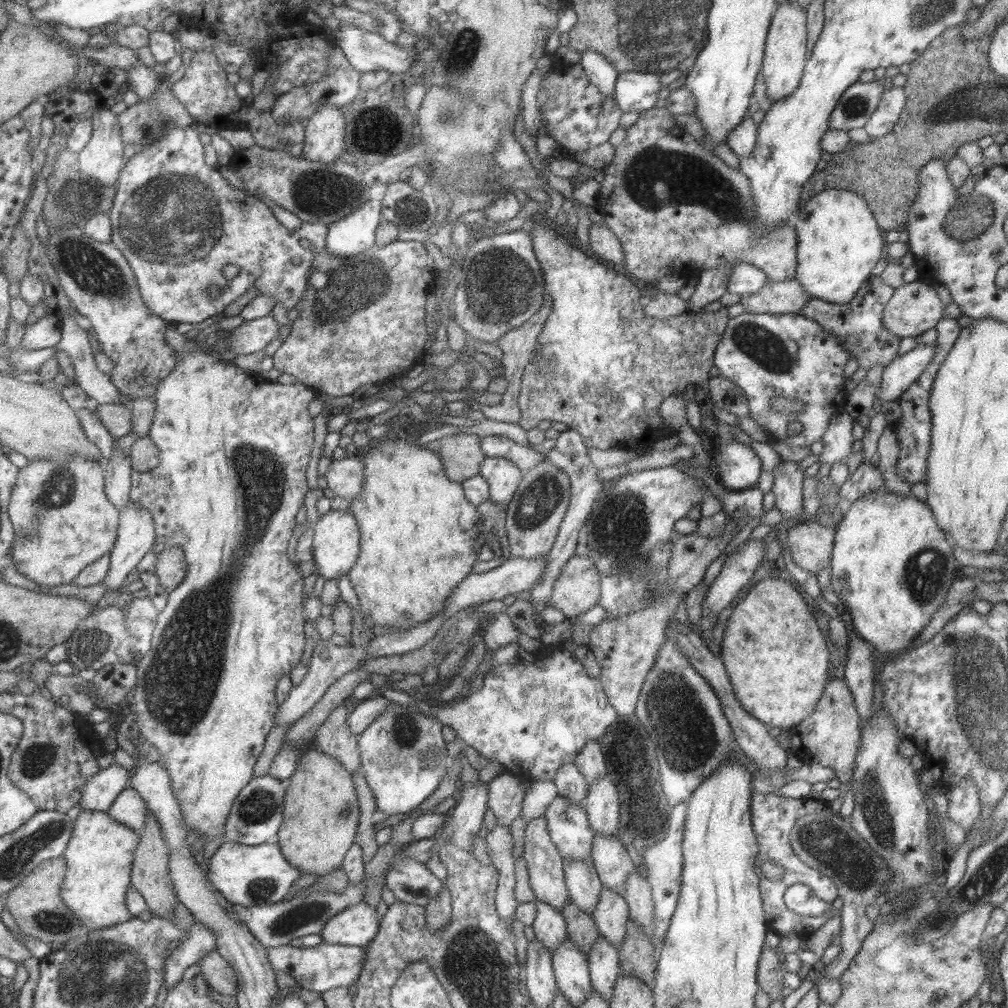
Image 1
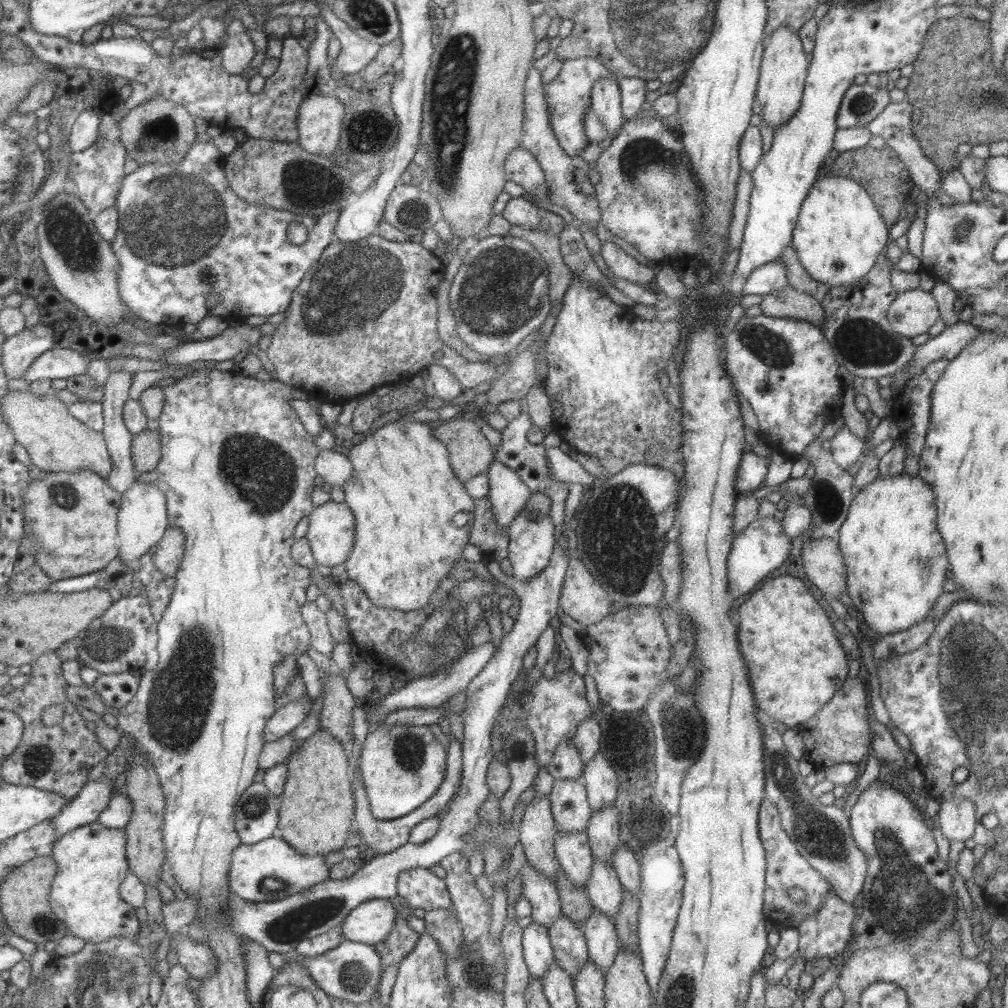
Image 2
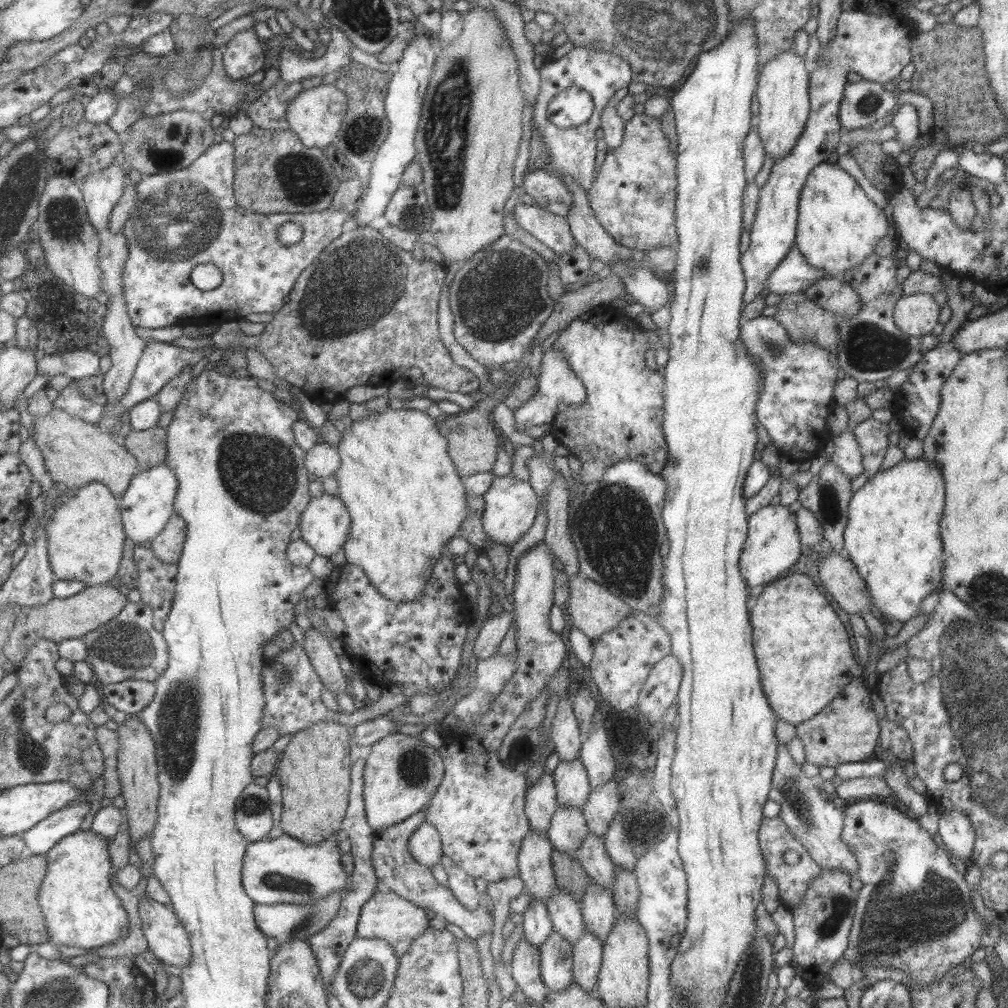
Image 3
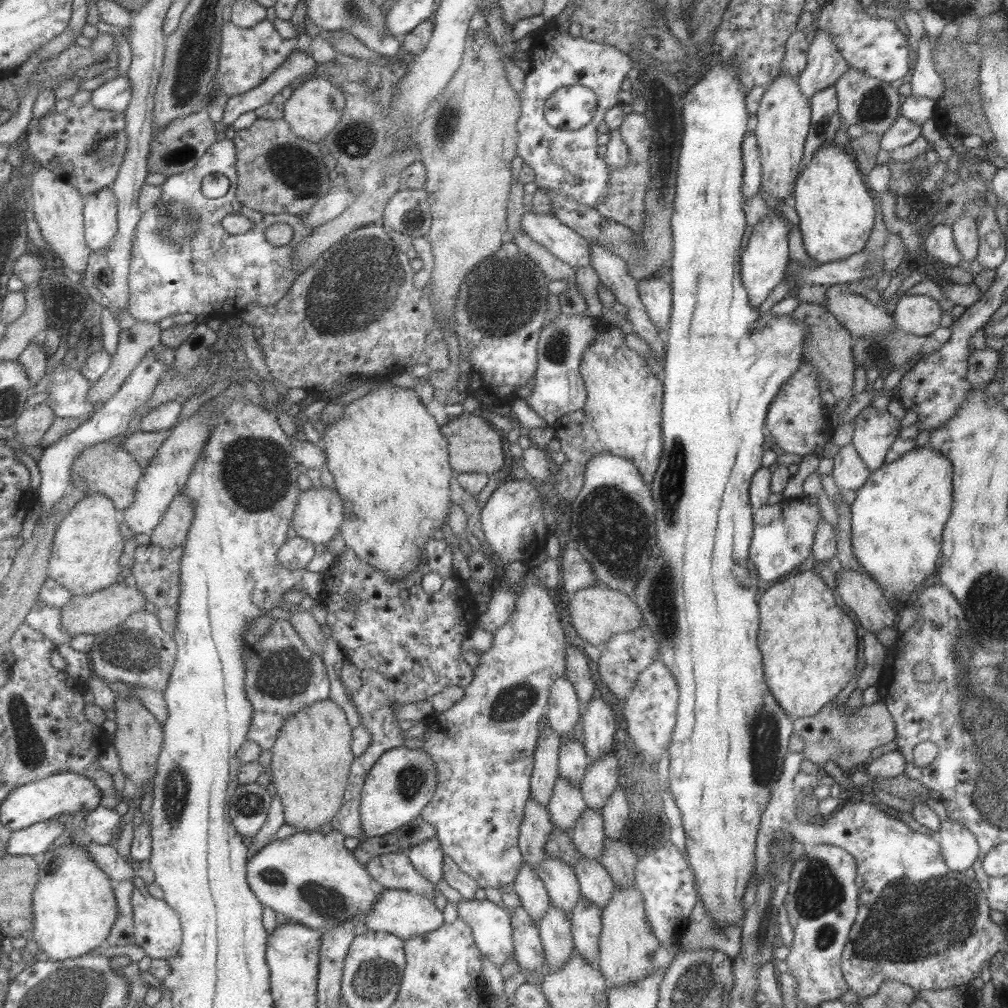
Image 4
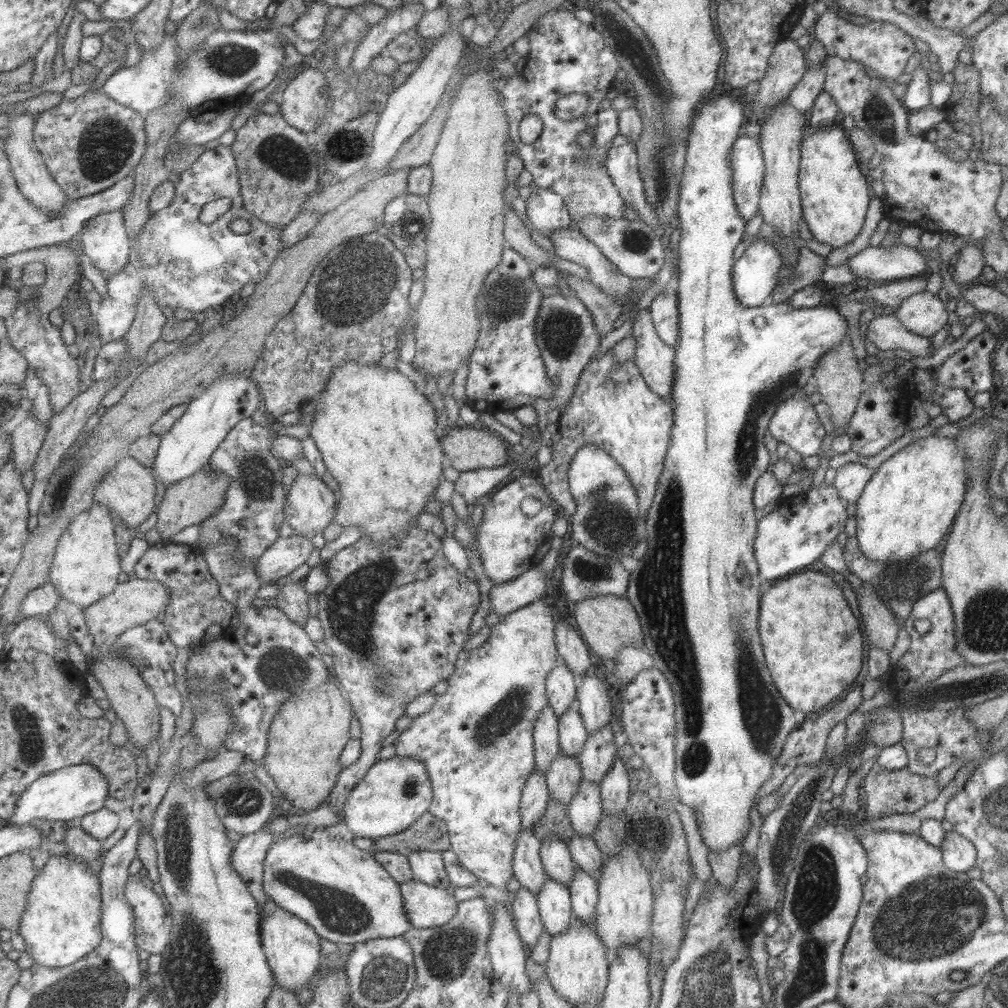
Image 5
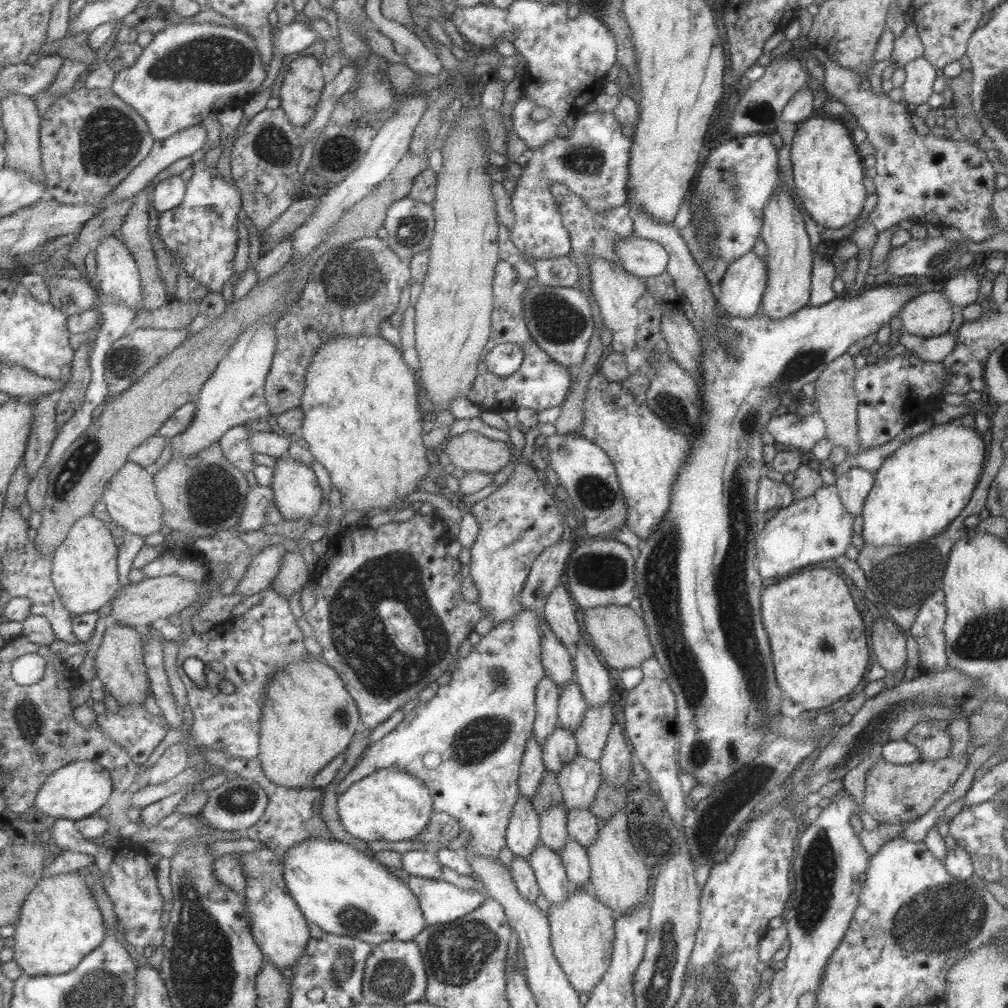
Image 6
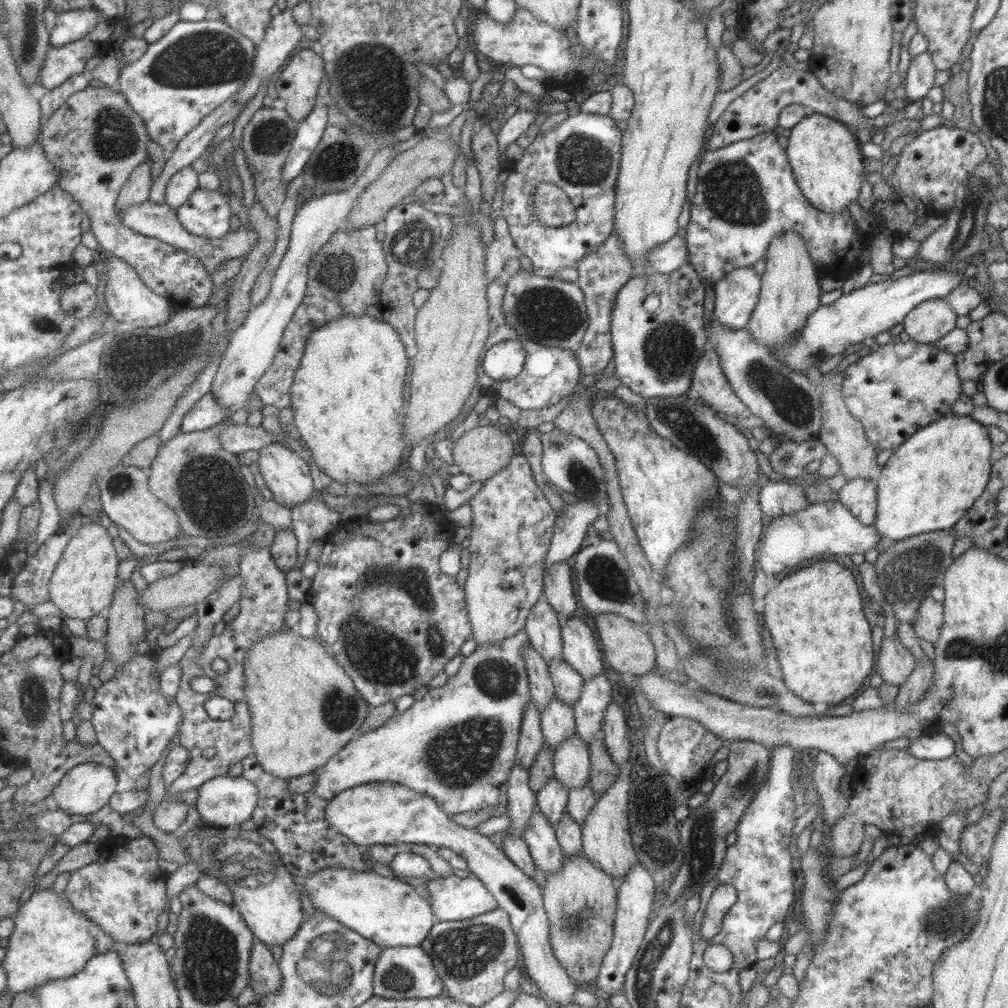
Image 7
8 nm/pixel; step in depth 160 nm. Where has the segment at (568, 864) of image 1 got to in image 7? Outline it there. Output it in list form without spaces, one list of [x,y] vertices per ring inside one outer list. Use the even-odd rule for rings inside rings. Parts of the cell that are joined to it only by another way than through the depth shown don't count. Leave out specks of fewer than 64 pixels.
[[[554,698],[540,711],[540,731],[544,738],[544,746],[554,750],[576,732],[573,705]]]

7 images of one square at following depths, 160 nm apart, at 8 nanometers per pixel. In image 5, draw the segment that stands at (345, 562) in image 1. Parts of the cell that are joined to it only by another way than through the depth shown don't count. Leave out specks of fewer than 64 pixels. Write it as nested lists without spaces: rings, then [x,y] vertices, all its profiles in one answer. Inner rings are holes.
[[[298,473],[287,491],[285,520],[297,534],[313,536],[334,521],[338,496],[317,475]]]

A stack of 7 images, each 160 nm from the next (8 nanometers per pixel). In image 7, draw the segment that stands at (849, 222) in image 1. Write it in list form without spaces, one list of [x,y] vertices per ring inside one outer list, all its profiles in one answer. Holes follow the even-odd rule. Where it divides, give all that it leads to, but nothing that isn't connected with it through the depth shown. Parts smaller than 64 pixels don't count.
[[[809,112],[793,128],[790,128],[787,140],[788,145],[784,149],[792,176],[808,204],[828,214],[840,214],[842,210],[848,210],[848,206],[857,200],[859,186],[866,173],[865,158],[861,153],[859,154],[858,139],[854,131],[834,118]]]

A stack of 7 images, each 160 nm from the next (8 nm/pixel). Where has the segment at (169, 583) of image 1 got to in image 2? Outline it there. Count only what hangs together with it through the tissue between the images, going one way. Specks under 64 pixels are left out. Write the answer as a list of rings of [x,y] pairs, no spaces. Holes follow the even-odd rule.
[[[170,526],[158,542],[154,560],[161,573],[177,576],[186,555],[187,536],[179,526]]]

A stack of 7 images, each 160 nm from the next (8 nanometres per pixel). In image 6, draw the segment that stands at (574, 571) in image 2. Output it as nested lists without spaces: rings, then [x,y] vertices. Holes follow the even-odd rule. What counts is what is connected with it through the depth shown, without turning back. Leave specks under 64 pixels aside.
[[[608,604],[586,608],[583,611],[583,624],[591,644],[603,656],[603,662],[619,672],[639,667],[641,662],[653,654],[643,619],[637,614],[633,605]]]

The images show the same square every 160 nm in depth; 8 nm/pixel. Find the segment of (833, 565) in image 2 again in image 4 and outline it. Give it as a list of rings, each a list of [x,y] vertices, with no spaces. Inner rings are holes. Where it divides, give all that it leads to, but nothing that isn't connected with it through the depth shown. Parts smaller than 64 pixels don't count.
[[[843,569],[839,573],[834,573],[837,596],[855,614],[855,618],[857,618],[857,622],[861,624],[862,628],[875,634],[882,628],[891,628],[893,626],[895,614],[891,611],[880,586],[869,575],[865,572],[861,574],[851,569]]]

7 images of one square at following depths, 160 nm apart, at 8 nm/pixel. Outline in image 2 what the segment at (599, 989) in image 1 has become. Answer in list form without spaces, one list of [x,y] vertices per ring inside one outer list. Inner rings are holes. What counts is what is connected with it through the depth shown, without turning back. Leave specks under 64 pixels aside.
[[[592,910],[581,928],[586,940],[588,960],[603,975],[611,966],[619,949],[618,936],[612,920],[613,918]]]

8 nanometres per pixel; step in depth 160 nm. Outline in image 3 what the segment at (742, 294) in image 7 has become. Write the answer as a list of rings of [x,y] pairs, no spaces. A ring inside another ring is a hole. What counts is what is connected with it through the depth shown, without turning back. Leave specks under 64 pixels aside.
[[[884,1],[879,10],[881,10],[881,12],[877,12],[879,16],[875,16],[873,12],[860,12],[859,10],[841,11],[836,22],[835,34],[824,44],[824,51],[820,59],[810,67],[808,76],[809,112],[803,130],[799,133],[793,148],[773,162],[767,180],[758,188],[757,208],[749,231],[750,243],[746,252],[740,254],[740,265],[745,280],[745,290],[742,296],[744,304],[764,294],[769,271],[772,271],[774,266],[781,262],[786,252],[793,246],[802,186],[811,170],[817,164],[824,162],[823,160],[827,160],[839,144],[843,128],[838,119],[838,106],[842,99],[843,88],[847,83],[845,74],[849,71],[856,72],[864,80],[883,85],[899,75],[903,66],[912,60],[910,48],[912,37],[916,33],[913,26],[909,24],[906,16],[899,13],[899,7],[893,6],[889,1]]]

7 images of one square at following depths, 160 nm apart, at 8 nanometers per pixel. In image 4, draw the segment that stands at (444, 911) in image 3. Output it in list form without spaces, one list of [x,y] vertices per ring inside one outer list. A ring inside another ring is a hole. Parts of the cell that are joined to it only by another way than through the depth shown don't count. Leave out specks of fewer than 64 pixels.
[[[406,853],[377,855],[364,864],[364,869],[380,889],[407,890],[425,896],[425,899],[434,898],[434,884],[413,868]],[[489,900],[457,903],[457,919],[470,926],[471,934],[481,955],[497,968],[513,957],[512,928],[506,908],[499,908]]]

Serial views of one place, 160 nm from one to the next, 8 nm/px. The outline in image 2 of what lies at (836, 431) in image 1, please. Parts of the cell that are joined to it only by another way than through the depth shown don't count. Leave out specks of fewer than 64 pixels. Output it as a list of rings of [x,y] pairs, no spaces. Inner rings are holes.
[[[845,425],[828,441],[832,459],[843,470],[846,470],[864,452],[864,442],[851,433]]]

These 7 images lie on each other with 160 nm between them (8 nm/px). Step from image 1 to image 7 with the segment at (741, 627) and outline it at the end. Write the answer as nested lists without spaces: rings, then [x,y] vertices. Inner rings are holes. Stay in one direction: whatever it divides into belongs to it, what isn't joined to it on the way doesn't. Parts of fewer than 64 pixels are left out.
[[[822,557],[808,568],[784,573],[779,577],[779,583],[767,590],[759,603],[762,624],[769,632],[769,643],[776,652],[780,664],[779,671],[786,689],[809,704],[824,702],[830,707],[836,706],[844,698],[851,696],[867,678],[873,666],[869,624],[863,615],[861,598],[851,575],[851,568],[848,564],[843,568],[841,564],[835,564],[835,562],[841,562],[841,560]]]

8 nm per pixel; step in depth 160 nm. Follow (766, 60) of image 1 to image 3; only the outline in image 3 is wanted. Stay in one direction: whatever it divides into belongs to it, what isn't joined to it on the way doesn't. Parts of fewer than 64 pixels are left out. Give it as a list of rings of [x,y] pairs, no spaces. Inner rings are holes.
[[[790,49],[777,53],[765,62],[758,72],[755,94],[758,100],[758,125],[756,131],[764,151],[775,162],[793,148],[809,112],[808,76],[810,68],[803,58]]]

